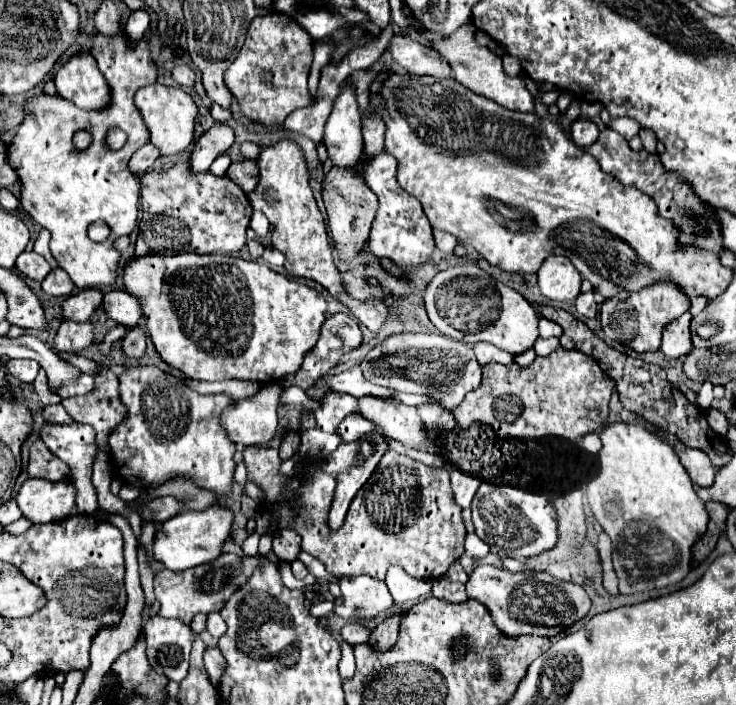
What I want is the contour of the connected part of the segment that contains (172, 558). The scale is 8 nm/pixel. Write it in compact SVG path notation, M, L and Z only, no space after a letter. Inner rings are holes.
M208 506L204 510L186 510L164 522L160 534L154 540L154 556L162 560L168 570L188 570L200 564L214 562L222 556L222 544L232 534L234 512L224 506Z

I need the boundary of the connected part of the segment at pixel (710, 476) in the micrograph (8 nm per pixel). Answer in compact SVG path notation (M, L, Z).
M678 442L676 444L676 454L678 454L682 466L686 468L688 476L692 478L694 484L698 484L700 488L708 488L714 482L714 466L712 466L706 452L688 448L688 446Z

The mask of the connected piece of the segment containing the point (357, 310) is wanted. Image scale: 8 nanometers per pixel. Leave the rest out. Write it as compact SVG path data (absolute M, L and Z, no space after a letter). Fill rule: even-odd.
M282 138L280 142L270 144L268 148L260 150L258 168L260 168L260 180L258 180L258 186L254 188L254 192L248 194L248 200L254 206L254 210L264 212L266 218L270 220L270 224L272 224L270 240L272 240L272 246L286 256L286 264L284 264L286 272L292 276L304 276L304 278L316 280L332 296L338 296L344 302L344 306L362 324L366 324L366 328L370 332L378 332L388 316L388 310L386 310L382 298L370 296L366 302L362 302L362 300L342 294L340 276L332 262L332 248L330 248L330 240L326 234L324 218L322 218L322 214L316 206L316 200L312 196L312 190L308 186L308 168L306 168L306 158L304 158L304 152L300 150L300 146L290 138Z

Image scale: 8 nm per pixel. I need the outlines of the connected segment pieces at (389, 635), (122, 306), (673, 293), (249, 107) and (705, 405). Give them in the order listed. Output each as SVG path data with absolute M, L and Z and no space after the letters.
M398 614L398 616L386 616L386 618L372 630L368 644L374 646L374 642L376 642L376 646L374 646L376 650L382 650L382 652L388 650L388 648L396 642L396 638L398 638L400 620L402 620L402 614Z
M112 290L104 294L104 302L102 302L106 314L116 320L122 326L136 326L138 320L144 316L142 314L142 302L138 302L138 298L134 298L132 294L128 294L126 290Z
M656 282L636 292L620 292L616 298L604 300L600 310L600 324L606 338L620 342L636 352L656 352L664 326L690 308L690 298L674 286L674 282Z
M272 12L264 18L252 20L246 44L242 46L238 58L230 64L230 68L226 68L226 86L238 100L248 120L260 122L264 126L276 122L282 124L290 112L312 106L314 98L308 90L312 52L314 40L290 16Z
M702 384L701 390L697 396L698 398L698 404L703 409L709 409L712 401L714 400L714 394L713 394L713 388L714 385L710 384Z

